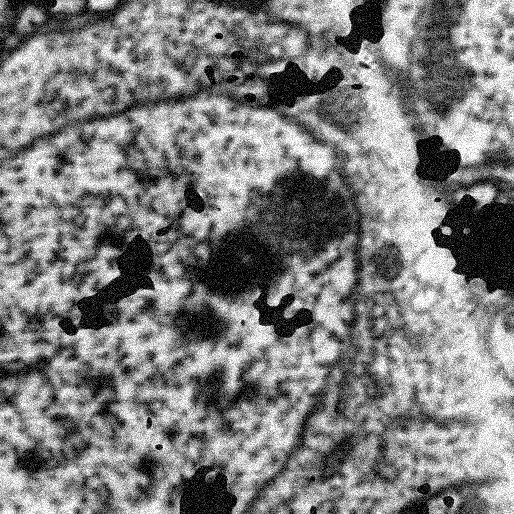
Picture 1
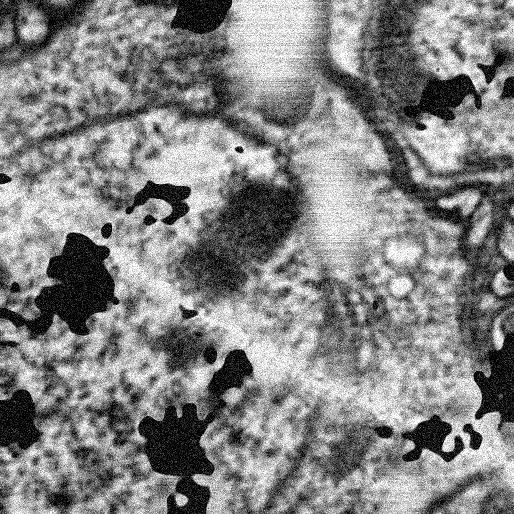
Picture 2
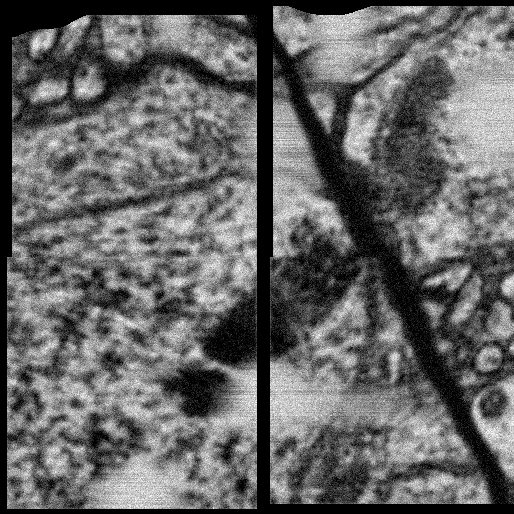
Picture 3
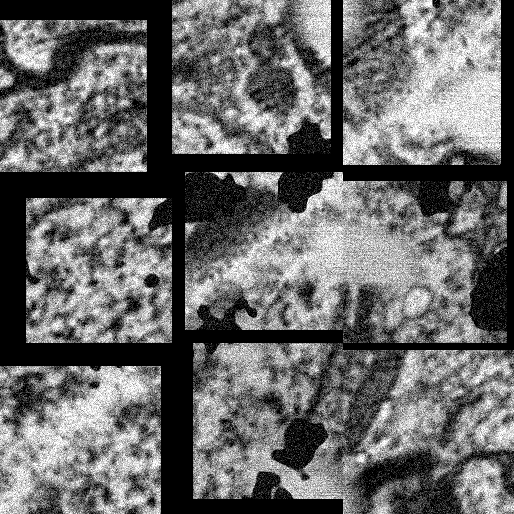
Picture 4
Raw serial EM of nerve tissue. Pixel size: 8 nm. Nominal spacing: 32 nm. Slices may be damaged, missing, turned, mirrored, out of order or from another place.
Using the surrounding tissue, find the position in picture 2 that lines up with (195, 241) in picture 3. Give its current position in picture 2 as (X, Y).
(132, 175)

